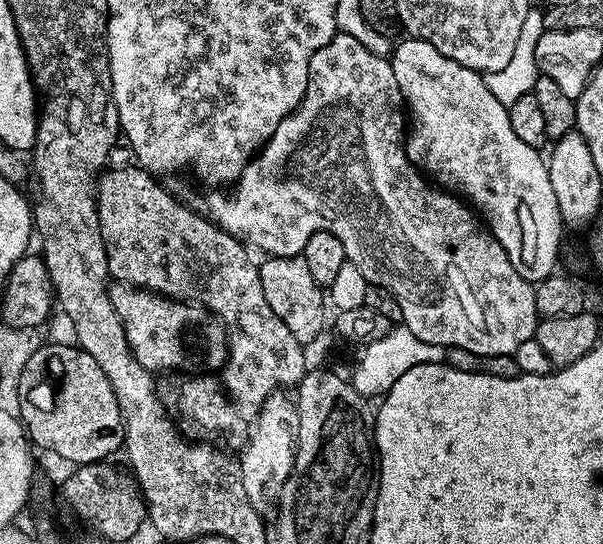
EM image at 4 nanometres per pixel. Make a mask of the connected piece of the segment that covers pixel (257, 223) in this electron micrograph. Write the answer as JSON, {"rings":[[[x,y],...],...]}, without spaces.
{"rings":[[[341,32],[335,33],[334,38],[328,44],[324,44],[324,48],[320,48],[320,52],[316,52],[316,56],[312,56],[312,64],[310,65],[310,71],[308,72],[308,88],[304,92],[302,102],[296,109],[290,113],[284,120],[280,122],[276,128],[276,132],[272,132],[272,136],[266,142],[266,145],[258,151],[257,155],[250,159],[250,162],[242,170],[242,175],[238,177],[237,182],[233,183],[232,190],[234,195],[231,196],[230,202],[226,202],[226,198],[222,192],[210,192],[210,195],[206,198],[206,206],[209,217],[213,221],[217,222],[222,229],[227,230],[228,233],[233,234],[235,238],[241,240],[247,247],[253,248],[255,251],[263,250],[263,255],[273,256],[275,258],[296,258],[299,257],[304,248],[304,244],[308,244],[308,236],[312,236],[316,232],[321,230],[327,230],[332,232],[332,236],[336,236],[336,240],[340,240],[340,244],[344,244],[344,252],[346,253],[346,260],[354,264],[357,268],[360,268],[360,272],[369,282],[369,285],[379,286],[380,288],[388,288],[388,292],[392,292],[392,296],[396,296],[396,300],[400,304],[400,312],[402,313],[402,322],[404,326],[411,330],[413,336],[418,336],[420,340],[426,341],[428,344],[436,344],[445,348],[449,346],[459,346],[484,356],[500,356],[501,354],[515,355],[520,344],[533,339],[536,328],[540,321],[540,315],[537,310],[536,296],[535,296],[535,283],[524,280],[524,276],[520,276],[520,272],[516,272],[516,268],[512,268],[512,260],[508,260],[508,252],[504,252],[504,248],[500,248],[500,244],[494,239],[493,234],[489,229],[480,221],[479,215],[475,213],[469,205],[464,204],[461,197],[455,196],[453,193],[447,192],[445,189],[439,188],[437,185],[431,184],[420,173],[418,167],[413,166],[408,160],[406,155],[406,144],[404,141],[404,135],[408,130],[408,118],[404,113],[404,103],[402,101],[402,93],[400,92],[400,84],[396,84],[396,72],[390,67],[390,58],[376,56],[372,52],[368,52],[368,48],[364,48],[364,44],[360,44],[360,40],[352,40],[352,36],[343,34]]]}

